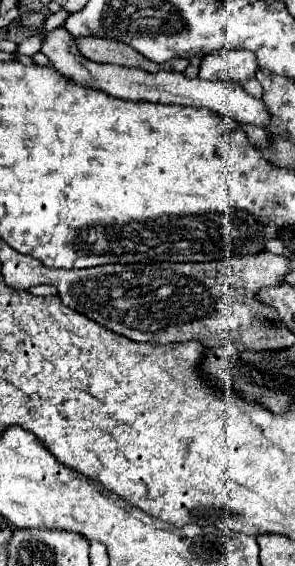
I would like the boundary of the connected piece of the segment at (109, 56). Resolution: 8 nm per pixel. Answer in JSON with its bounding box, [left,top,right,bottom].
[74,35,188,73]

